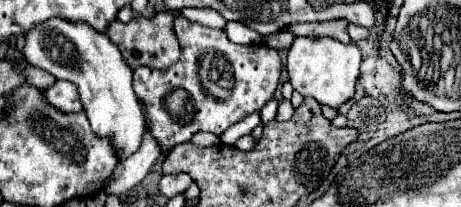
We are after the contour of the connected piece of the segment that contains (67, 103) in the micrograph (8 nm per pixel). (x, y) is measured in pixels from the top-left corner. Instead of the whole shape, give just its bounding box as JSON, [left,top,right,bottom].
[42,81,82,113]

